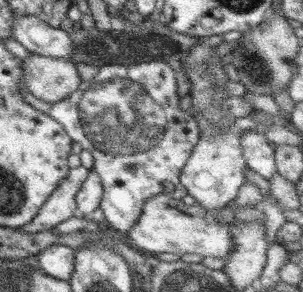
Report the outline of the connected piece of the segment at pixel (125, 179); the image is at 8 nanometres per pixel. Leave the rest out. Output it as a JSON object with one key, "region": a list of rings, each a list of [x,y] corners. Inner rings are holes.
{"region":[[[163,61],[140,62],[132,65],[105,65],[91,81],[82,81],[81,86],[71,93],[70,97],[59,102],[45,102],[33,97],[26,87],[18,89],[23,101],[33,109],[45,113],[57,121],[72,141],[79,143],[93,155],[92,171],[98,173],[103,189],[99,207],[105,215],[105,223],[112,231],[127,230],[137,222],[145,200],[149,197],[163,195],[164,181],[175,186],[170,194],[172,198],[181,200],[187,191],[180,183],[180,173],[185,167],[195,144],[198,142],[200,129],[196,119],[180,109],[180,97],[174,67]]]}

